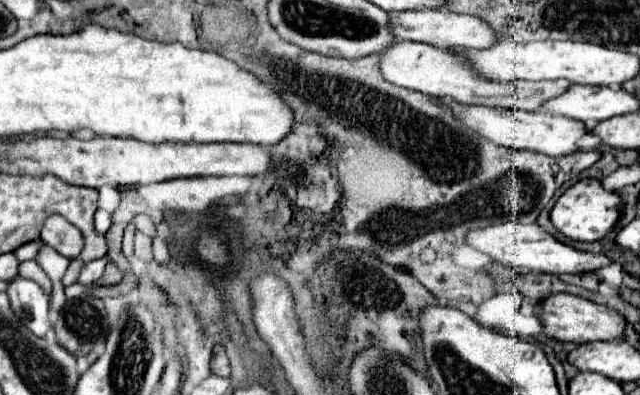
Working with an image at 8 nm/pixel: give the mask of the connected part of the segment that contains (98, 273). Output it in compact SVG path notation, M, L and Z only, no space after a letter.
M102 256L102 258L98 258L98 260L88 262L88 264L84 266L84 270L82 270L82 274L80 274L78 282L88 284L90 280L100 280L100 278L102 278L102 274L104 274L104 266L106 266L106 264L108 264L108 258L106 258L106 256Z

